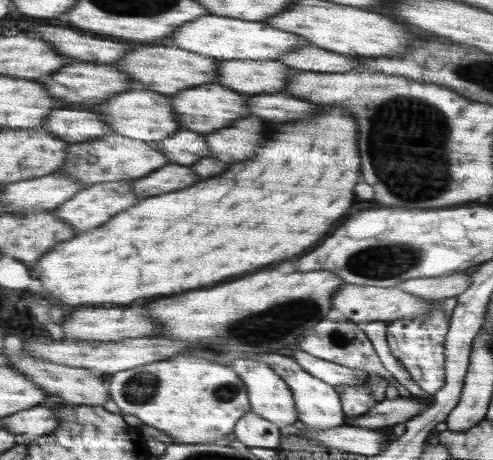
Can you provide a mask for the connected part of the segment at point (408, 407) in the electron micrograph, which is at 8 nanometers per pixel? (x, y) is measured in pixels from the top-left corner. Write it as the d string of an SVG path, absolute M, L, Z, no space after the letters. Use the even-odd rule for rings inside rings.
M397 397L392 400L384 400L378 402L378 406L374 406L374 410L370 410L370 414L366 414L366 418L358 418L358 420L348 420L346 425L366 428L374 430L374 428L382 428L382 426L394 426L394 424L405 423L410 418L417 417L419 413L424 412L432 404L431 398L418 399Z

